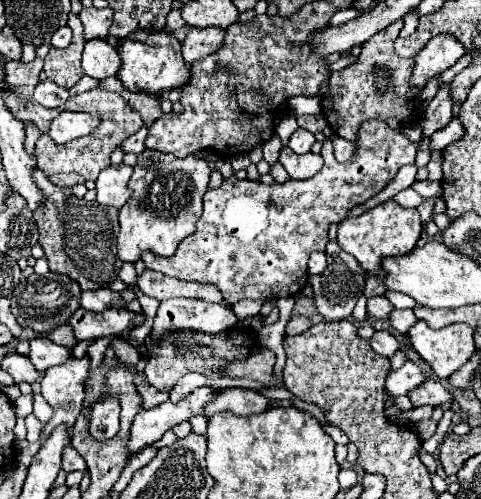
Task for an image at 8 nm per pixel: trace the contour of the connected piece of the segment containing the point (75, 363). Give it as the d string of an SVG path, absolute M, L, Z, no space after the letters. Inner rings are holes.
M88 358L68 360L66 364L52 366L42 378L42 396L54 408L54 416L44 424L40 444L44 444L50 432L64 424L68 430L74 428L78 414L82 412L84 382L88 378Z

